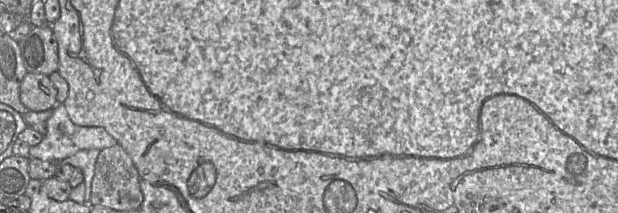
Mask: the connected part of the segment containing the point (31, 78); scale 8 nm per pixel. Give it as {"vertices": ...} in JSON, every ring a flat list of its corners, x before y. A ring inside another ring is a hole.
{"vertices":[[27,73,20,85,20,100,28,111,53,110,57,103,57,89,48,75]]}

